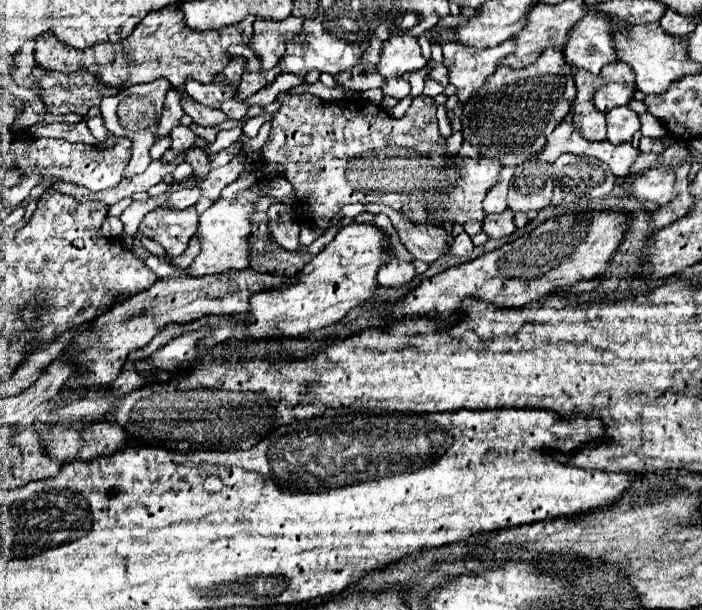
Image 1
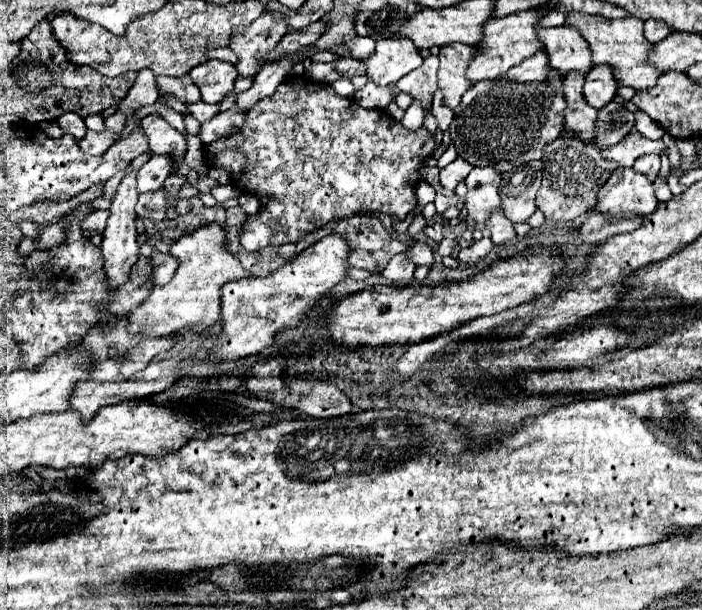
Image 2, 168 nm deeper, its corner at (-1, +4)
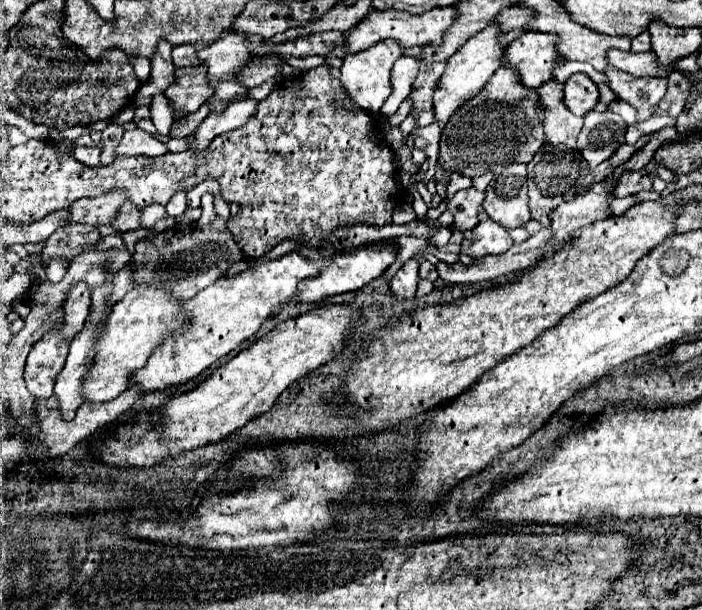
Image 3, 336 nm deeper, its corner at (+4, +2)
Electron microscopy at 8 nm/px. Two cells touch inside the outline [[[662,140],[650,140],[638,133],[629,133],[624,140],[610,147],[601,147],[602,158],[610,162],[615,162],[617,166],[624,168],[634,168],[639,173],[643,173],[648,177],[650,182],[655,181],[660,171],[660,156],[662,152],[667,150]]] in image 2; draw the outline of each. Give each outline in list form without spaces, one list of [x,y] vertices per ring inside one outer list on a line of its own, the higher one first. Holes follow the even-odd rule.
[[[629,133],[624,140],[610,147],[601,147],[602,158],[615,162],[617,166],[633,168],[640,156],[644,154],[662,154],[667,150],[662,140],[650,140],[638,133]]]
[[[644,154],[644,156],[638,157],[636,159],[633,168],[634,170],[638,170],[639,173],[643,173],[648,177],[650,182],[655,181],[656,177],[659,175],[660,171],[660,156],[659,154]]]

